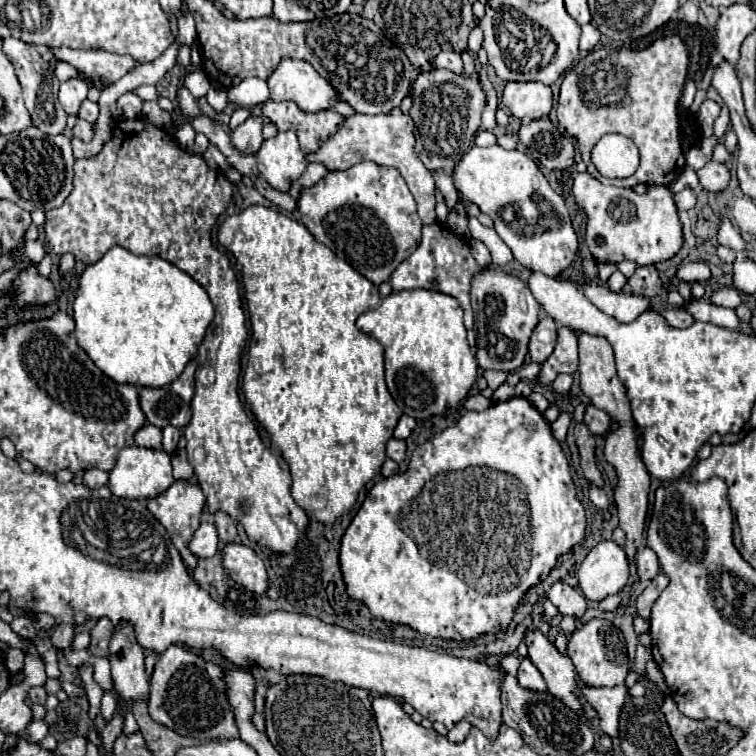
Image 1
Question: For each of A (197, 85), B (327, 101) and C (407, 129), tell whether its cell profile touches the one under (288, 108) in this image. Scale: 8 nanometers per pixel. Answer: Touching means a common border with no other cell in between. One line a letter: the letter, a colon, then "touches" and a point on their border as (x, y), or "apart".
A: apart
B: touches (299, 107)
C: touches (327, 138)

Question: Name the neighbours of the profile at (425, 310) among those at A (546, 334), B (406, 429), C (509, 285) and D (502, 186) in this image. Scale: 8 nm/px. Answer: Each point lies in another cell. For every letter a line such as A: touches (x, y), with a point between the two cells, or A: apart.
A: apart
B: touches (411, 416)
C: touches (476, 362)
D: apart

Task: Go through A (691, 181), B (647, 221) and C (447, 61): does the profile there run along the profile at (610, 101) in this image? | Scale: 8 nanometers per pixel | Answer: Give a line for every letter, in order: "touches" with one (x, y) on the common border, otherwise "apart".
A: touches (678, 175)
B: touches (606, 184)
C: apart

